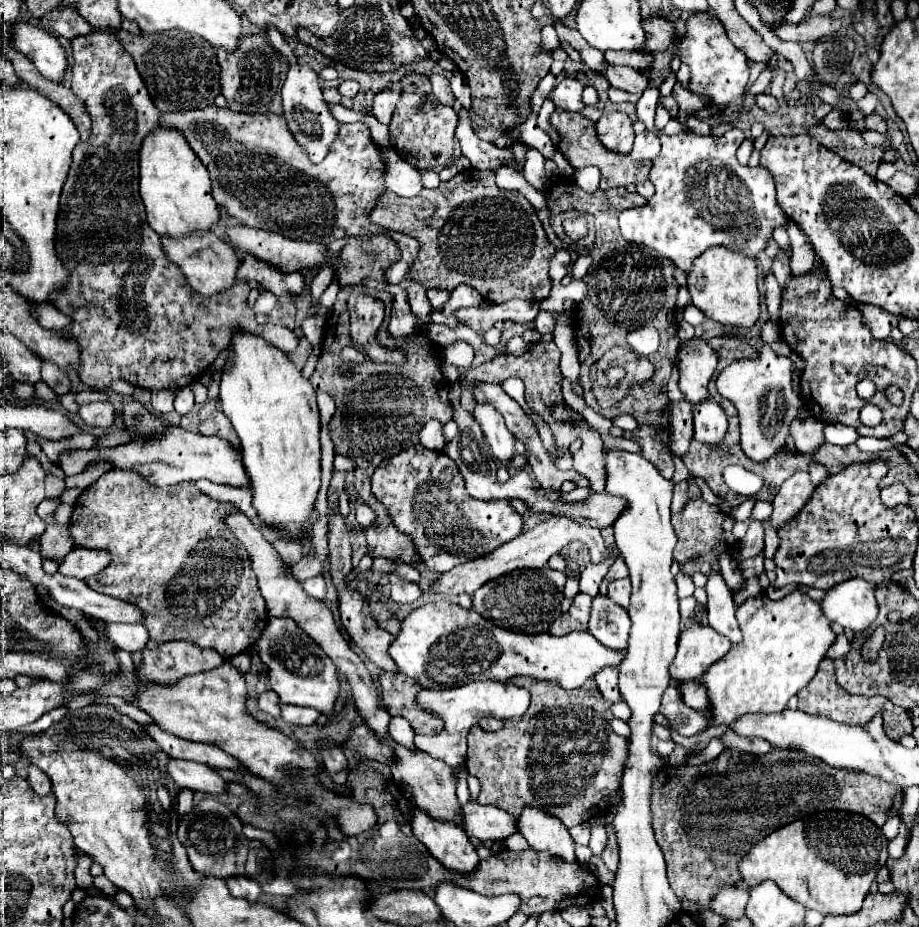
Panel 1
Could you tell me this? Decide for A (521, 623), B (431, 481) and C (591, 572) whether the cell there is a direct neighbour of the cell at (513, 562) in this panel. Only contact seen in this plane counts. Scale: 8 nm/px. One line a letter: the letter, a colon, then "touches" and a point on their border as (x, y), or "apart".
A: touches (509, 572)
B: touches (486, 554)
C: touches (600, 562)

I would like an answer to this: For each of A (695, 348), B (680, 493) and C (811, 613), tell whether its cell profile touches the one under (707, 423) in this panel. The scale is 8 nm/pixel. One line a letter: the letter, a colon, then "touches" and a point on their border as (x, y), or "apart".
A: touches (700, 401)
B: apart
C: apart

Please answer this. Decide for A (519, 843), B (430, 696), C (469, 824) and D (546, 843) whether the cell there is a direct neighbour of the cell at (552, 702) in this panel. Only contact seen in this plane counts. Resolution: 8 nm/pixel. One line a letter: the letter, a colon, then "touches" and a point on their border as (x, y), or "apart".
A: apart
B: touches (529, 700)
C: touches (497, 807)
D: touches (546, 813)

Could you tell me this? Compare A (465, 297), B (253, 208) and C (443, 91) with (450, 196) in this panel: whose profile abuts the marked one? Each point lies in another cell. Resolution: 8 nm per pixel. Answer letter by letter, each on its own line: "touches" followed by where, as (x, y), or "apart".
A: touches (472, 287)
B: touches (371, 213)
C: apart

